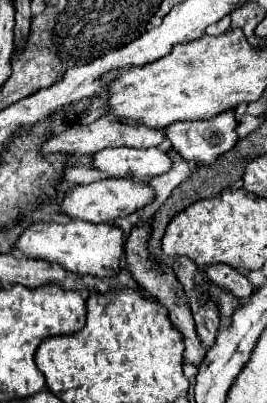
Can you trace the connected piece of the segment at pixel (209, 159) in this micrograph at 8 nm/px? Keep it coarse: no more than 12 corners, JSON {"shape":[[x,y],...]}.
{"shape":[[235,113],[169,125],[183,159],[209,165],[237,143]]}

